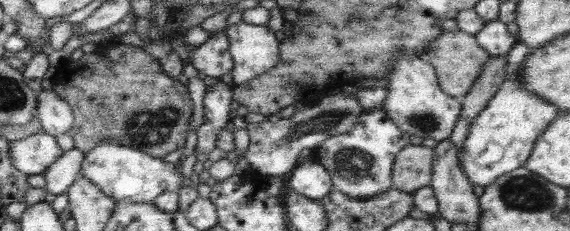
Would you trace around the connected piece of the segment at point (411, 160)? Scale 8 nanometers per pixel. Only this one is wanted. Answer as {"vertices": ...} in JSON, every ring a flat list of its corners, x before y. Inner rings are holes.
{"vertices":[[412,144,402,147,392,161,392,186,405,193,428,186,433,158,434,151,429,147]]}

